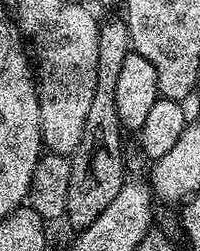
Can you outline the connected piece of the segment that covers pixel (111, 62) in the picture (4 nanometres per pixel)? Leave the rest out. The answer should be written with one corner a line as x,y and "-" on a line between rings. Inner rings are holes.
125,17
102,18
98,23
98,43
96,44
96,92
92,95
92,105
84,120
84,136
75,148
70,161
71,180
68,181
68,208
65,221
74,225
75,231
88,228
127,181
126,166
122,163
122,134
124,127
116,112
116,79
124,56
132,53
130,33

